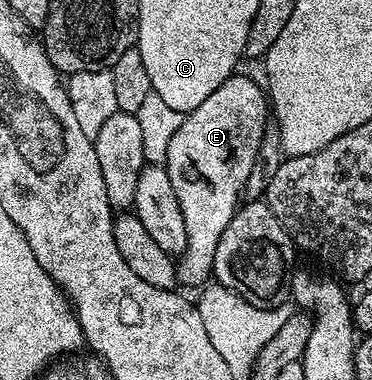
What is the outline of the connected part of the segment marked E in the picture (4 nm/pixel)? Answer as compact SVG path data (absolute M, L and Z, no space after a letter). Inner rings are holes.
M234 72L199 108L182 117L163 163L186 224L187 244L176 268L178 279L189 286L200 287L210 281L219 236L223 236L223 228L231 224L237 211L259 152L259 140L263 140L265 126L271 121L271 106L262 83L260 86L241 73Z

